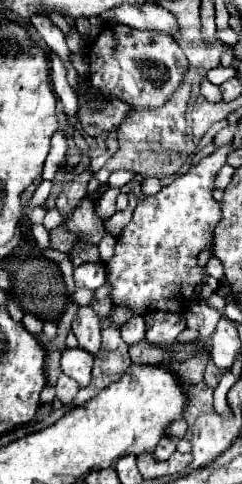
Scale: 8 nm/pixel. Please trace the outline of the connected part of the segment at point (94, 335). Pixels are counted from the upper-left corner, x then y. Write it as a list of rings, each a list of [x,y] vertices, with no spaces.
[[[89,306],[79,308],[79,312],[73,318],[71,330],[77,336],[81,350],[87,350],[89,354],[97,354],[101,346],[101,324],[97,314]]]

